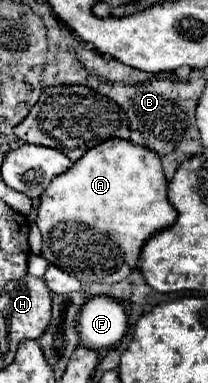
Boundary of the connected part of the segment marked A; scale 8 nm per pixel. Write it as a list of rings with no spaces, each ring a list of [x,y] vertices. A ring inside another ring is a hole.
[[[108,139],[108,141],[100,143],[100,145],[96,145],[94,149],[84,153],[84,157],[80,157],[68,171],[64,171],[62,175],[54,177],[52,183],[48,185],[48,189],[40,195],[40,207],[38,207],[36,223],[38,223],[38,227],[42,231],[42,239],[44,239],[44,243],[42,243],[42,257],[48,259],[50,265],[56,265],[58,269],[66,271],[68,275],[76,277],[82,283],[110,283],[112,285],[112,283],[118,283],[118,281],[126,279],[128,273],[138,265],[138,257],[140,257],[140,249],[142,249],[144,241],[152,233],[160,231],[162,227],[168,227],[170,223],[174,223],[174,219],[176,219],[176,211],[174,211],[174,207],[170,205],[170,201],[166,197],[166,185],[168,185],[168,181],[166,181],[166,177],[162,173],[160,157],[156,153],[152,153],[148,147],[132,145],[130,141],[124,141],[124,139]]]

